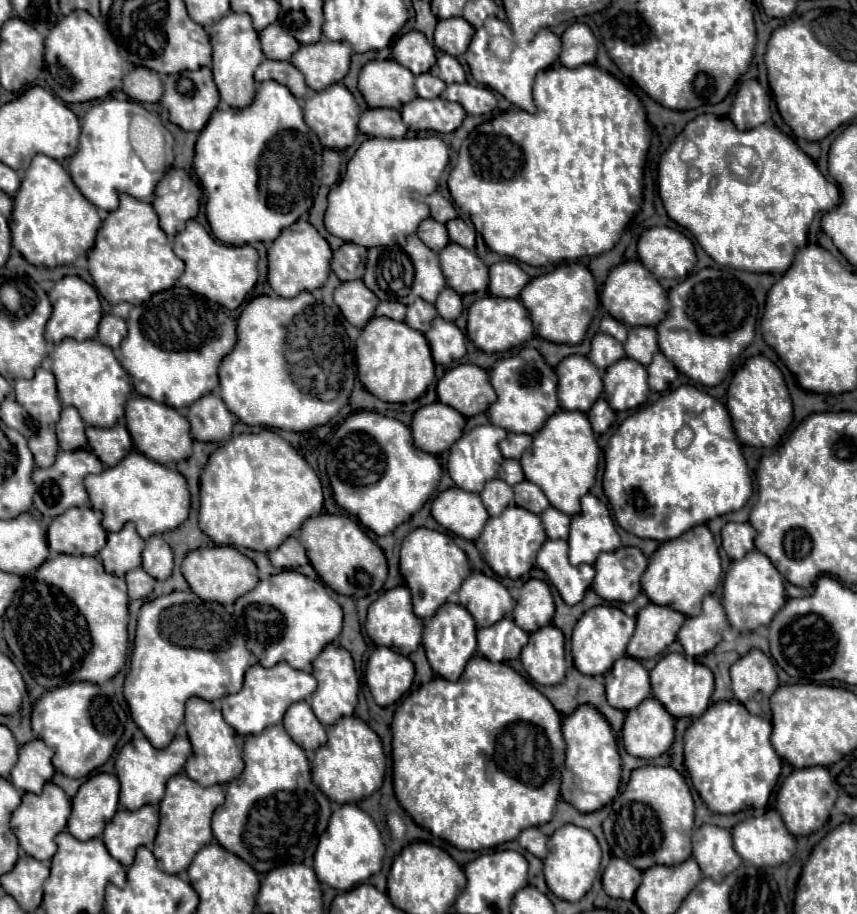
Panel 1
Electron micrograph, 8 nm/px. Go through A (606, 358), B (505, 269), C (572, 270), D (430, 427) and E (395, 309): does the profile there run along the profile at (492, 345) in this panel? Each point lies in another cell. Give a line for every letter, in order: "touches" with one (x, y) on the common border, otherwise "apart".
A: apart
B: touches (503, 296)
C: touches (528, 313)
D: apart
E: apart

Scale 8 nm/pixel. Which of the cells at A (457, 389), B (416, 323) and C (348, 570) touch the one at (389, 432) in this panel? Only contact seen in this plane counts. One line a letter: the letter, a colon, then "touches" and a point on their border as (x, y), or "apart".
A: apart
B: apart
C: touches (356, 519)

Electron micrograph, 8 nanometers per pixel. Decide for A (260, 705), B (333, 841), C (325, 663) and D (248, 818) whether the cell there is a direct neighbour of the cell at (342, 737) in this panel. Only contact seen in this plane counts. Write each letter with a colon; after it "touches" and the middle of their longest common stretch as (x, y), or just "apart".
A: apart
B: touches (346, 802)
C: touches (341, 718)
D: touches (317, 785)

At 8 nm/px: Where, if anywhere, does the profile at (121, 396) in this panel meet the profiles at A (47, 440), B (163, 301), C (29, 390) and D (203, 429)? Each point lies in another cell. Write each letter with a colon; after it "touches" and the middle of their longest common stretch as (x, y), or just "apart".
A: apart
B: touches (126, 371)
C: touches (56, 387)
D: apart

